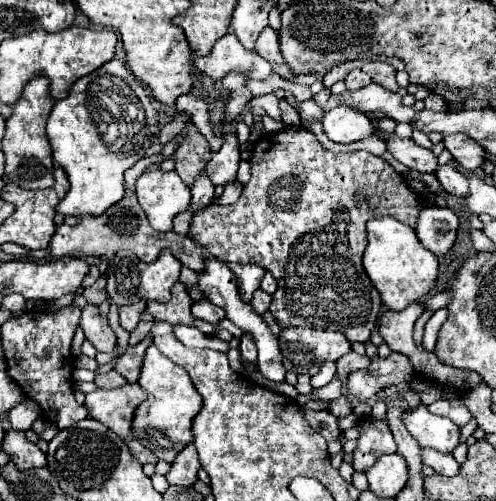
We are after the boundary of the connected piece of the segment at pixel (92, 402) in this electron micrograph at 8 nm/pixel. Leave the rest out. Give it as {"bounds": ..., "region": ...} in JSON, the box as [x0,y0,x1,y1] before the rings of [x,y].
{"bounds":[86,384,158,464],"region":[[[126,384],[116,390],[96,388],[94,392],[86,394],[86,408],[90,412],[90,418],[116,432],[142,464],[156,464],[158,458],[132,436],[134,408],[138,408],[142,400],[146,400],[146,390],[142,390],[138,384]]]}

